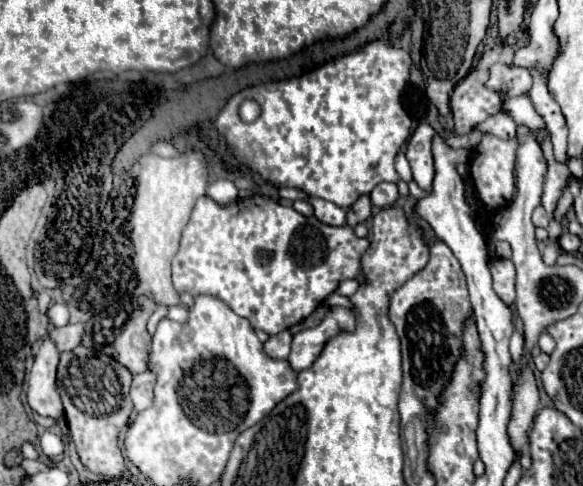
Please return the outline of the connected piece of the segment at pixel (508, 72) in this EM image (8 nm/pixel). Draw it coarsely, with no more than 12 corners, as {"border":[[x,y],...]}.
{"border":[[492,64],[486,88],[500,92],[502,104],[528,92],[526,68]]}

